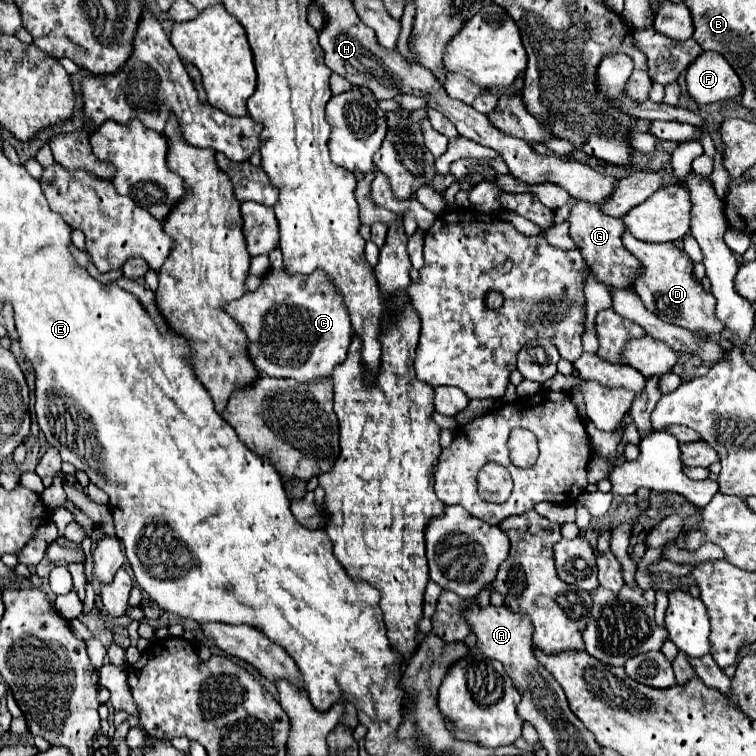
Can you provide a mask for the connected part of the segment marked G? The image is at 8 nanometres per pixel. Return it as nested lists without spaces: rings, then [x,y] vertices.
[[[578,202],[572,208],[570,214],[570,238],[574,240],[576,248],[582,252],[584,262],[588,264],[590,272],[594,274],[594,278],[598,282],[602,282],[608,288],[632,288],[636,278],[638,278],[638,270],[642,268],[640,262],[624,248],[622,244],[622,234],[624,234],[624,224],[620,218],[612,218],[606,216],[600,210],[600,204],[588,204],[588,202]]]

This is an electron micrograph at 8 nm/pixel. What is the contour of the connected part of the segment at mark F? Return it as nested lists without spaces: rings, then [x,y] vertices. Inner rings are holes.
[[[702,52],[686,70],[688,94],[698,104],[712,104],[736,98],[742,92],[732,66],[716,52]]]

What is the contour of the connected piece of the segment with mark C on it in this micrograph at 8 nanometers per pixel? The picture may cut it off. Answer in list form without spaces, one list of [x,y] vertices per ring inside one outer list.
[[[284,268],[278,272],[268,270],[258,290],[228,302],[224,310],[240,322],[248,338],[248,358],[252,358],[252,364],[260,374],[272,378],[310,382],[330,376],[334,366],[344,362],[352,340],[352,324],[340,290],[332,286],[332,280],[322,270],[312,274],[288,274]]]

